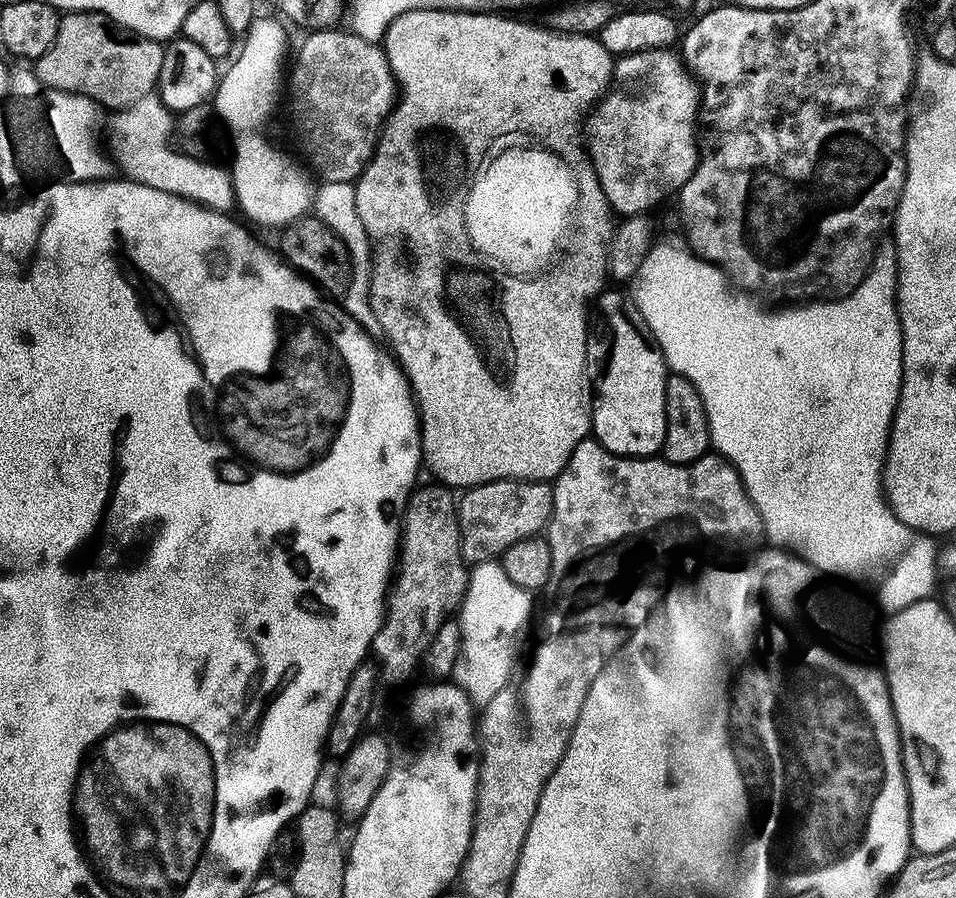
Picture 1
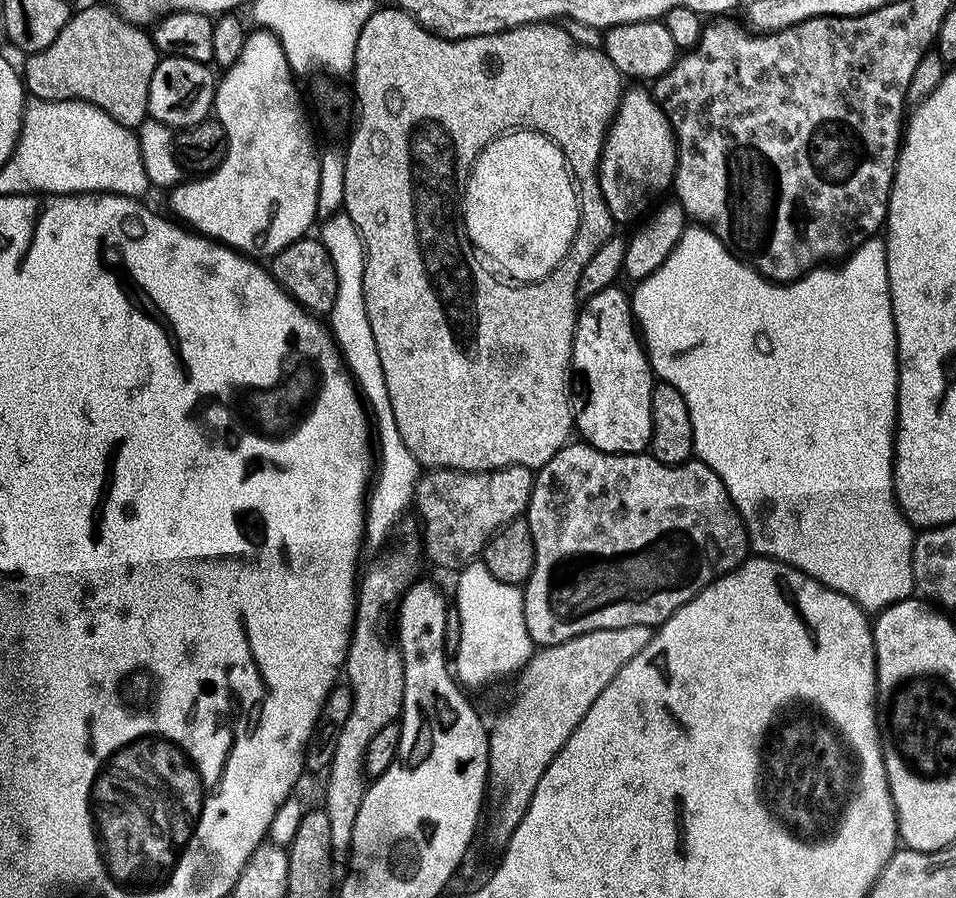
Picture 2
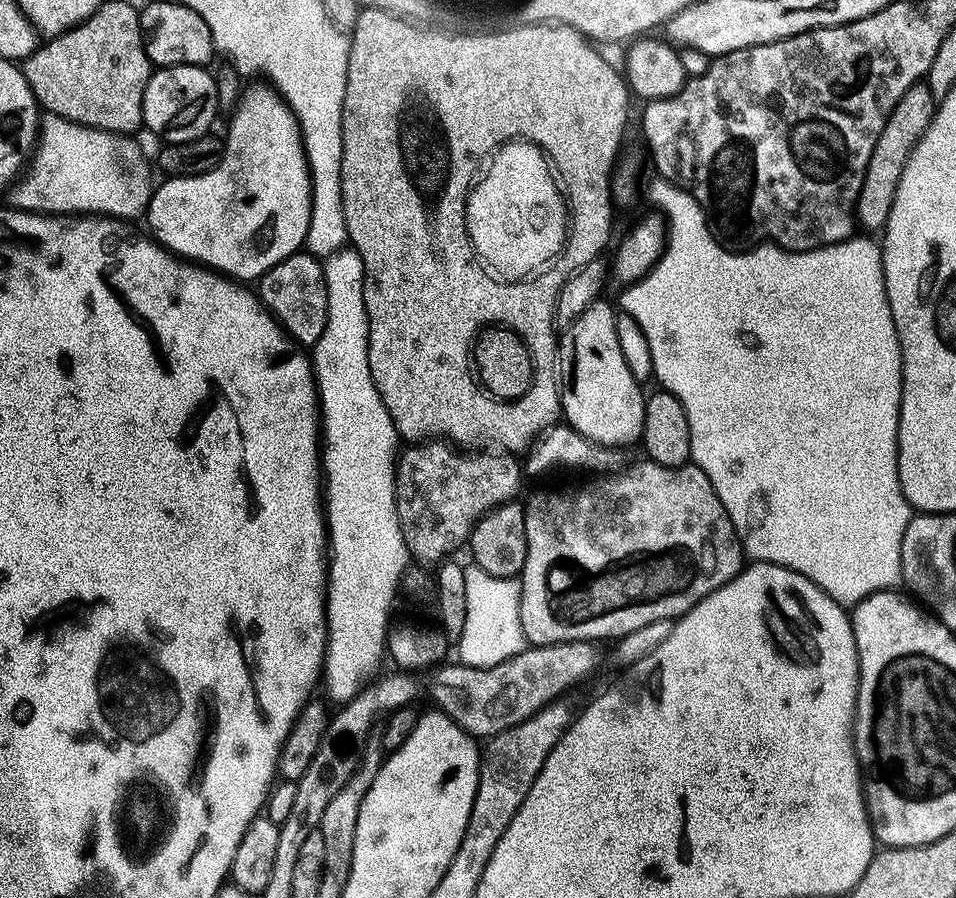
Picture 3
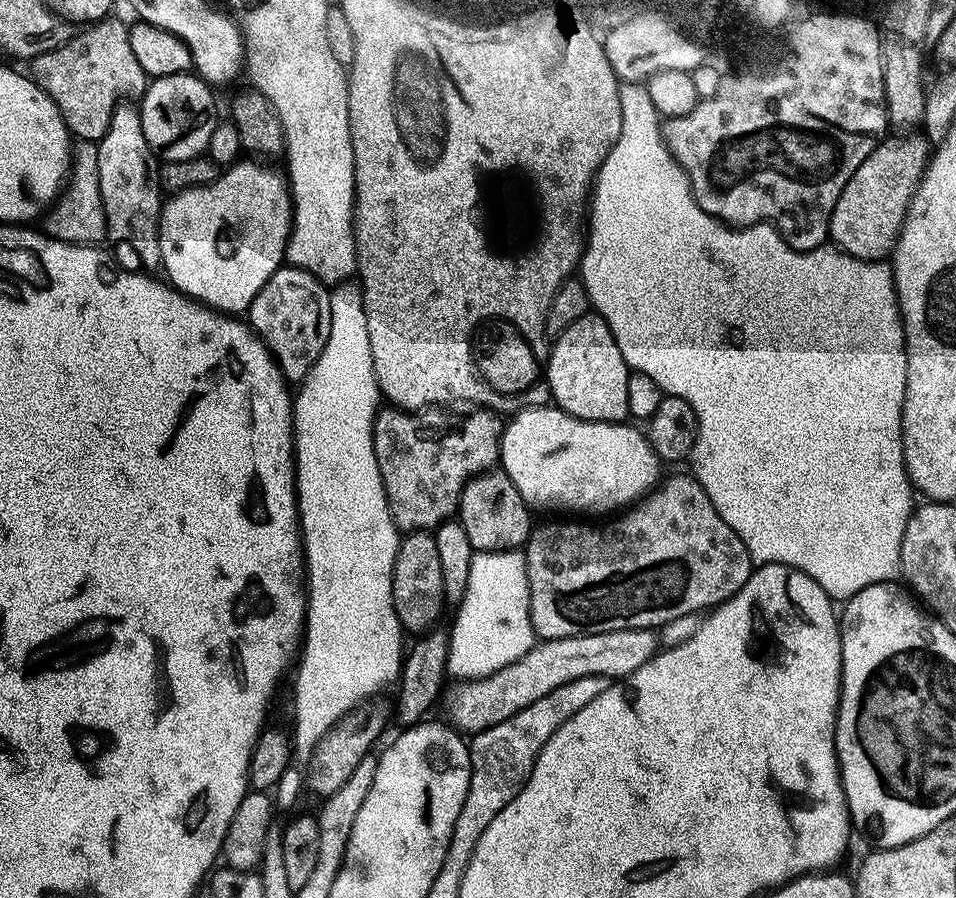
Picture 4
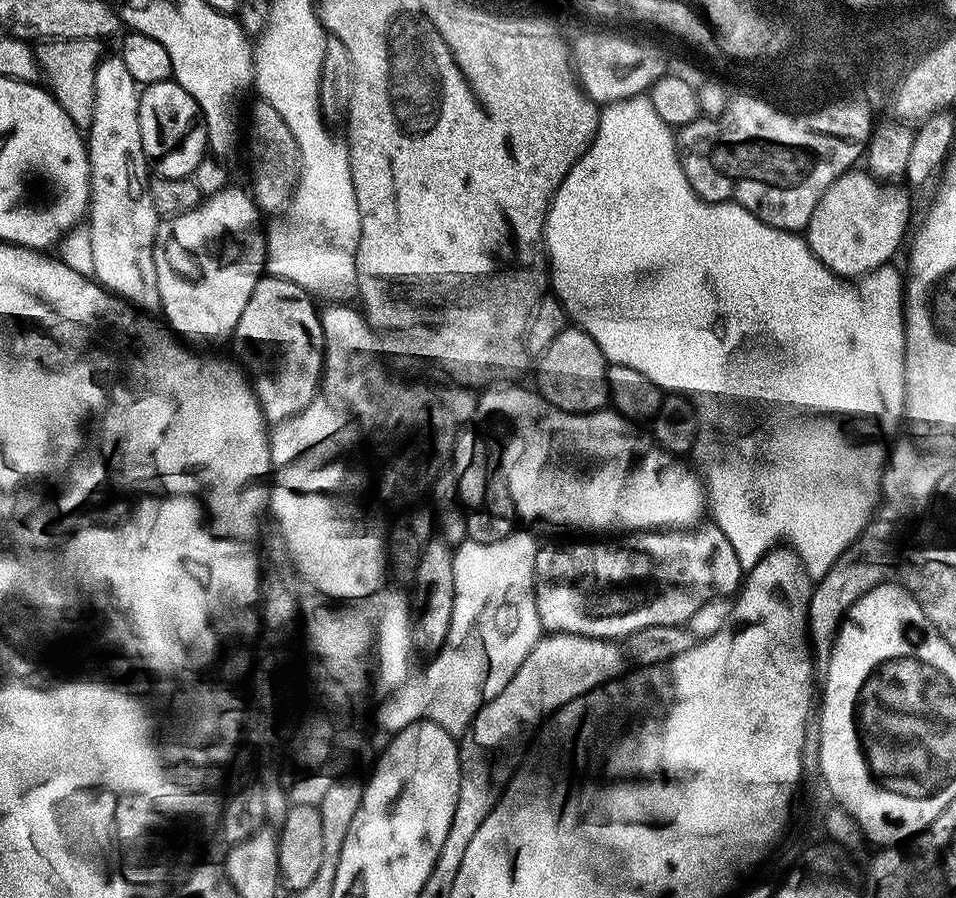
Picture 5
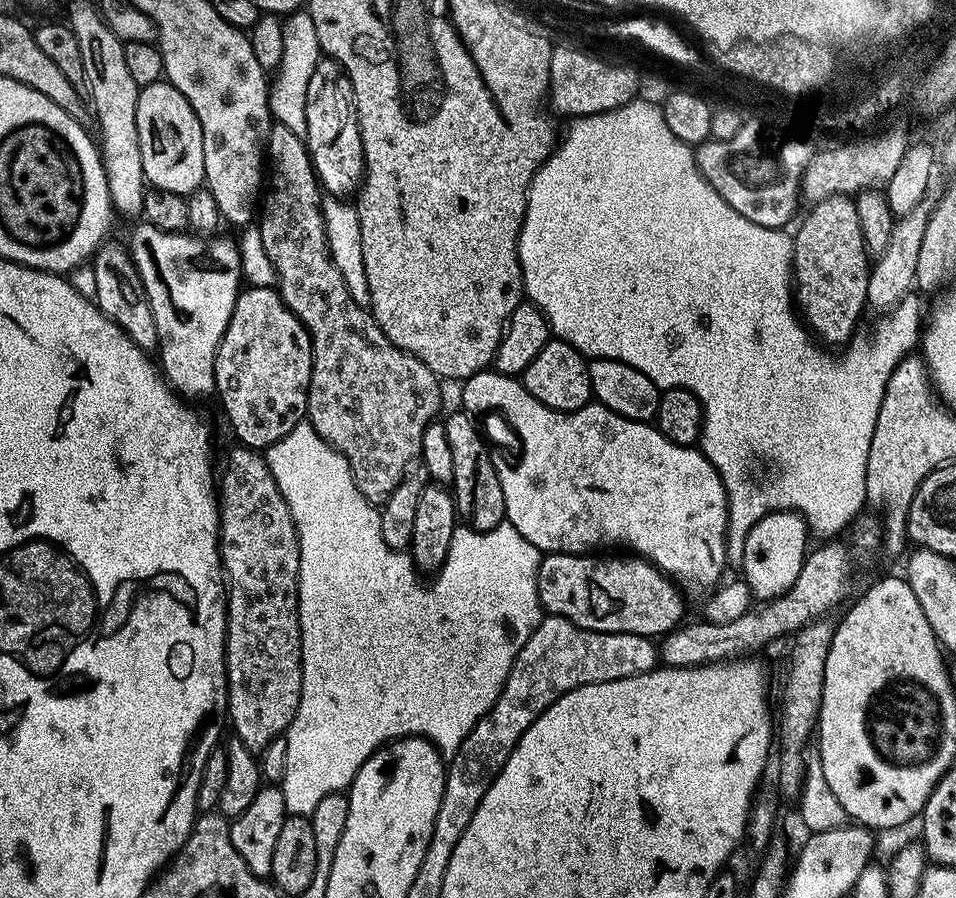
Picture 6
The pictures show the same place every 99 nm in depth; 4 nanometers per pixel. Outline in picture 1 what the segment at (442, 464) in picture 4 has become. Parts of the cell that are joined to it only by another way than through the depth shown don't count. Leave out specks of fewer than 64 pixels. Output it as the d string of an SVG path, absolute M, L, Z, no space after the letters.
M495 480L463 489L456 500L456 522L460 527L460 557L471 566L484 560L496 560L522 538L539 536L552 516L552 484L543 480Z

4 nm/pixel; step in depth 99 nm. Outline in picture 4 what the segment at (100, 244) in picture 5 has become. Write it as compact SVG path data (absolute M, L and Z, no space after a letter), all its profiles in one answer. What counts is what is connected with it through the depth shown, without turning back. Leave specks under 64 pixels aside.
M132 102L117 103L112 109L112 117L104 137L94 148L106 236L109 241L112 239L120 244L129 244L136 251L137 258L145 264L145 269L156 270L161 267L158 225L162 192L154 183L150 168L148 172L148 160L144 157L147 148L139 107Z

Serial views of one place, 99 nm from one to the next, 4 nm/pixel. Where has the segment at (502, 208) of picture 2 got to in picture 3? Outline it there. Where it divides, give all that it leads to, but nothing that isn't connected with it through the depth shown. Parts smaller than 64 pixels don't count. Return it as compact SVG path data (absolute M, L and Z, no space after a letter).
M513 138L499 145L487 164L484 177L477 184L475 181L466 201L472 249L501 279L527 279L555 260L564 248L569 218L566 197L546 153L529 140Z

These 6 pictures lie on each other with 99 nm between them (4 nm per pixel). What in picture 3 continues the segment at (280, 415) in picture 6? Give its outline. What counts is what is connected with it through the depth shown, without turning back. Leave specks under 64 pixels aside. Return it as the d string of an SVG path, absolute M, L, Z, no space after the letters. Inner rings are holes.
M307 250L295 252L274 266L258 281L260 303L280 322L297 345L315 346L326 330L328 299L324 265ZM260 287L260 288L259 288Z

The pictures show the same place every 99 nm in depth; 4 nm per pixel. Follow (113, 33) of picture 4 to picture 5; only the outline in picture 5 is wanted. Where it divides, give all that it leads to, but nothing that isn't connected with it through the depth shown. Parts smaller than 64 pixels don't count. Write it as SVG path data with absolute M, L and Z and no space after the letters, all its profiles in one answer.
M99 39L45 40L34 48L47 91L51 92L58 106L66 110L66 118L70 118L70 122L81 130L87 130L94 118L94 74L102 59L100 44Z

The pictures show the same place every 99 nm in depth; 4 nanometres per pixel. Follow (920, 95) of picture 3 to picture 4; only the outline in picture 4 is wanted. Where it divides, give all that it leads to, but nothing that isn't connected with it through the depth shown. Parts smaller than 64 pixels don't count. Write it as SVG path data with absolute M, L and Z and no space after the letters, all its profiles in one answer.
M919 131L881 139L870 155L850 174L828 216L831 243L860 260L884 260L895 249L912 195L930 159L930 144Z

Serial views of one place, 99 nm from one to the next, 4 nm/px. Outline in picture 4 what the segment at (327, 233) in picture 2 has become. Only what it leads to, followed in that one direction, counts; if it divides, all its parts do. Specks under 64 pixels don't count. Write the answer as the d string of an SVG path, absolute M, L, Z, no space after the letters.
M341 282L337 283L335 287L328 293L330 298L330 338L326 338L326 346L322 346L322 354L318 354L318 358L314 362L314 366L306 374L306 378L299 385L300 393L295 393L292 402L292 434L294 437L294 459L296 462L296 495L298 497L298 511L300 513L300 531L302 533L302 543L304 546L304 566L306 569L306 627L302 637L302 655L298 660L298 668L300 664L300 677L296 680L296 730L294 729L294 748L297 753L301 752L304 758L311 757L313 750L316 749L318 743L328 731L331 730L340 721L345 714L351 712L353 708L363 705L365 702L371 701L373 698L381 695L387 684L395 685L397 683L400 669L402 667L402 648L400 652L400 636L402 637L402 629L398 622L397 612L393 606L393 592L392 592L392 572L393 562L397 554L397 546L400 541L400 532L396 524L393 522L392 515L389 510L389 502L386 498L385 484L382 482L382 474L378 470L378 458L374 454L374 442L372 441L372 424L376 420L376 414L382 404L382 397L380 395L380 387L376 384L374 378L374 370L372 369L372 355L370 354L370 334L366 330L366 310L364 309L364 293L356 282Z

